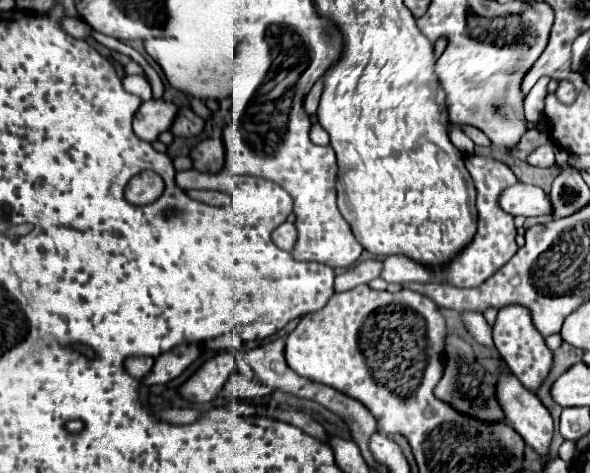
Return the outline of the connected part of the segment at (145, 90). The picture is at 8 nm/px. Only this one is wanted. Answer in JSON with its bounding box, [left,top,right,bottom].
[123,75,153,101]

